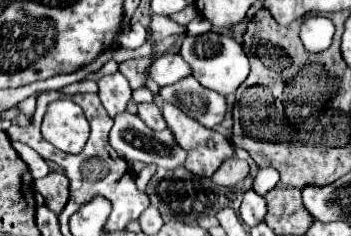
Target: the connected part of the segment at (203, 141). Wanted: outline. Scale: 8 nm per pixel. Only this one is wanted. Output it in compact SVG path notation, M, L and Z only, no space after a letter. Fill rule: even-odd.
M165 103L163 117L167 121L167 127L173 131L175 141L189 151L185 167L191 173L211 177L225 159L235 155L225 135L203 127L199 121L179 111L175 105Z

